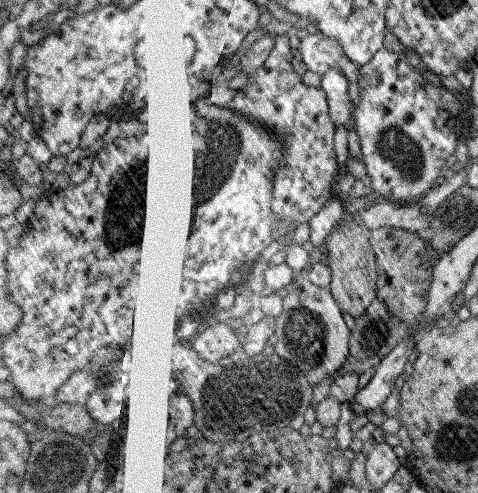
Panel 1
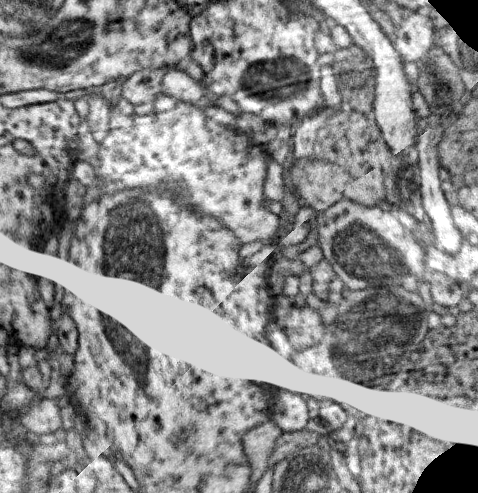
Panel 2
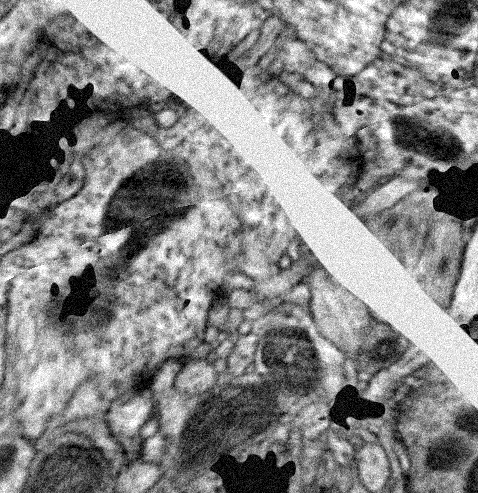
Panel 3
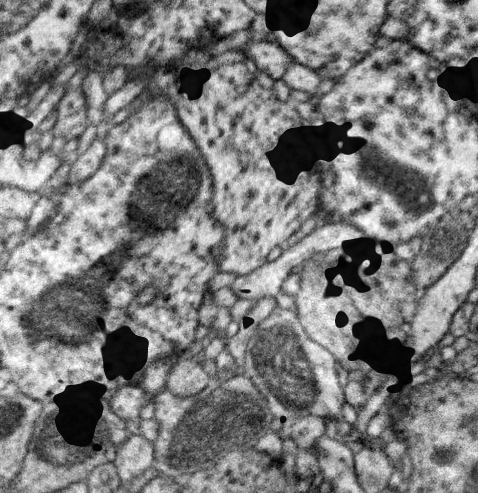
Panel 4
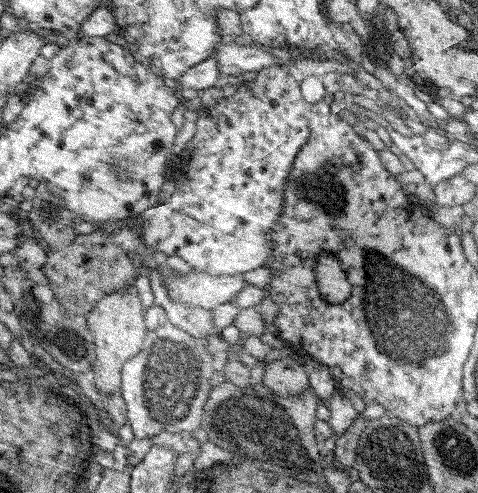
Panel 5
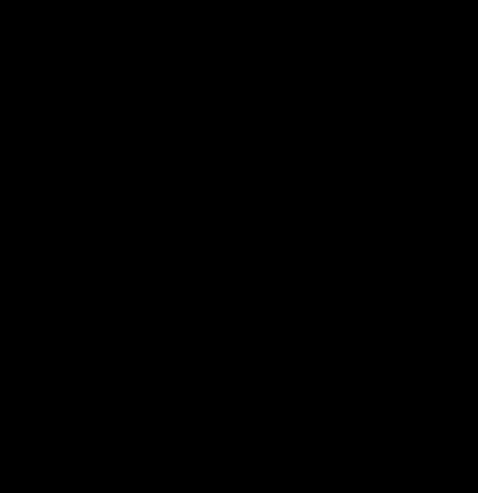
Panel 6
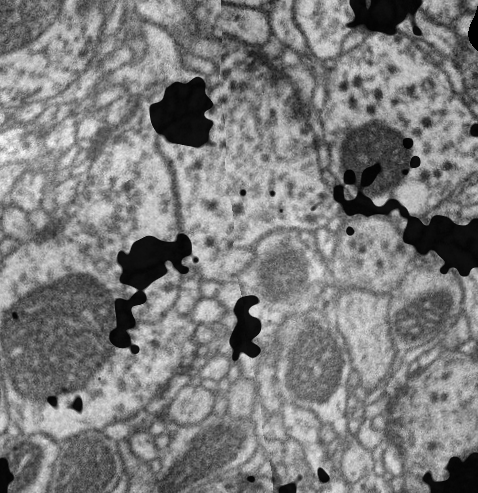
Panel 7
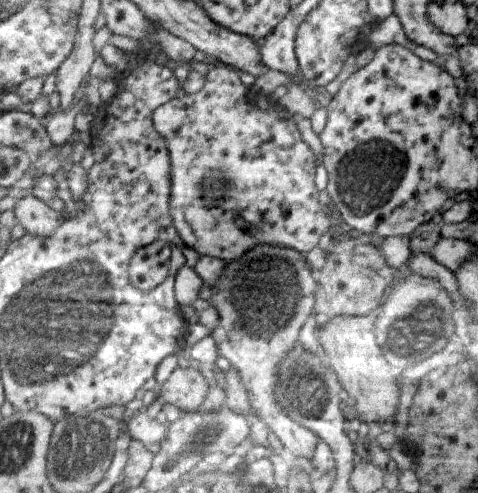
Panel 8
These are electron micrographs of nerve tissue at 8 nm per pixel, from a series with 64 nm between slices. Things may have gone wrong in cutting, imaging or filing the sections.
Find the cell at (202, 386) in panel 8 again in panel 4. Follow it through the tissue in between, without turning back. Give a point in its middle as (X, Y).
(188, 378)

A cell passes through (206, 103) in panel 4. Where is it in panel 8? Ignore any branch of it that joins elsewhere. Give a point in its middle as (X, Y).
(242, 176)

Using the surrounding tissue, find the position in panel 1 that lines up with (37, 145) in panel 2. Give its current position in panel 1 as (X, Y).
(192, 53)

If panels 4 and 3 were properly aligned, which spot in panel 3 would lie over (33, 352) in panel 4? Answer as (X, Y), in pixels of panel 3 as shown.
(39, 359)

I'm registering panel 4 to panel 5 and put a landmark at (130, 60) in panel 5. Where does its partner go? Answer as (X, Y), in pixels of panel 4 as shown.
(367, 63)

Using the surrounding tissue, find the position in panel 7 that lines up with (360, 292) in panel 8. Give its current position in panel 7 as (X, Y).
(376, 271)

